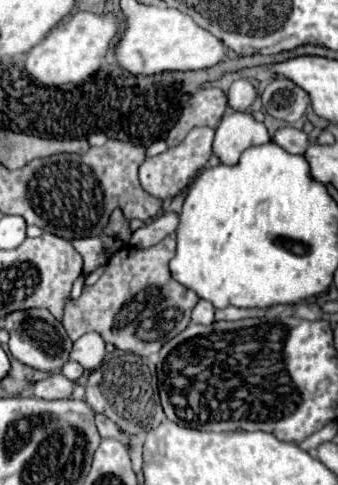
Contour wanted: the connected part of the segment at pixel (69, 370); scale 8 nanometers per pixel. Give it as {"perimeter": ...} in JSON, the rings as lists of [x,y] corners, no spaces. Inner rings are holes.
{"perimeter":[[[67,362],[67,364],[63,366],[61,374],[63,374],[65,378],[69,378],[71,382],[77,382],[77,380],[81,378],[81,374],[83,374],[83,368],[81,368],[79,364],[75,364],[75,362]]]}

